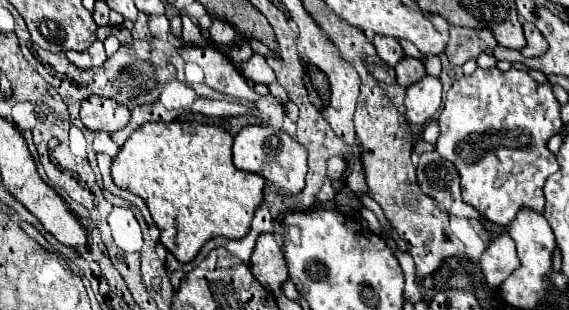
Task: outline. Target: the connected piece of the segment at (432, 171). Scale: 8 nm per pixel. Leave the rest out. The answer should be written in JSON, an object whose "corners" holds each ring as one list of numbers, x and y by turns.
{"corners":[[437,151,423,153,417,165,417,183,425,195,441,203,449,215,465,219,485,219,475,207,467,205,459,193,459,171]]}

